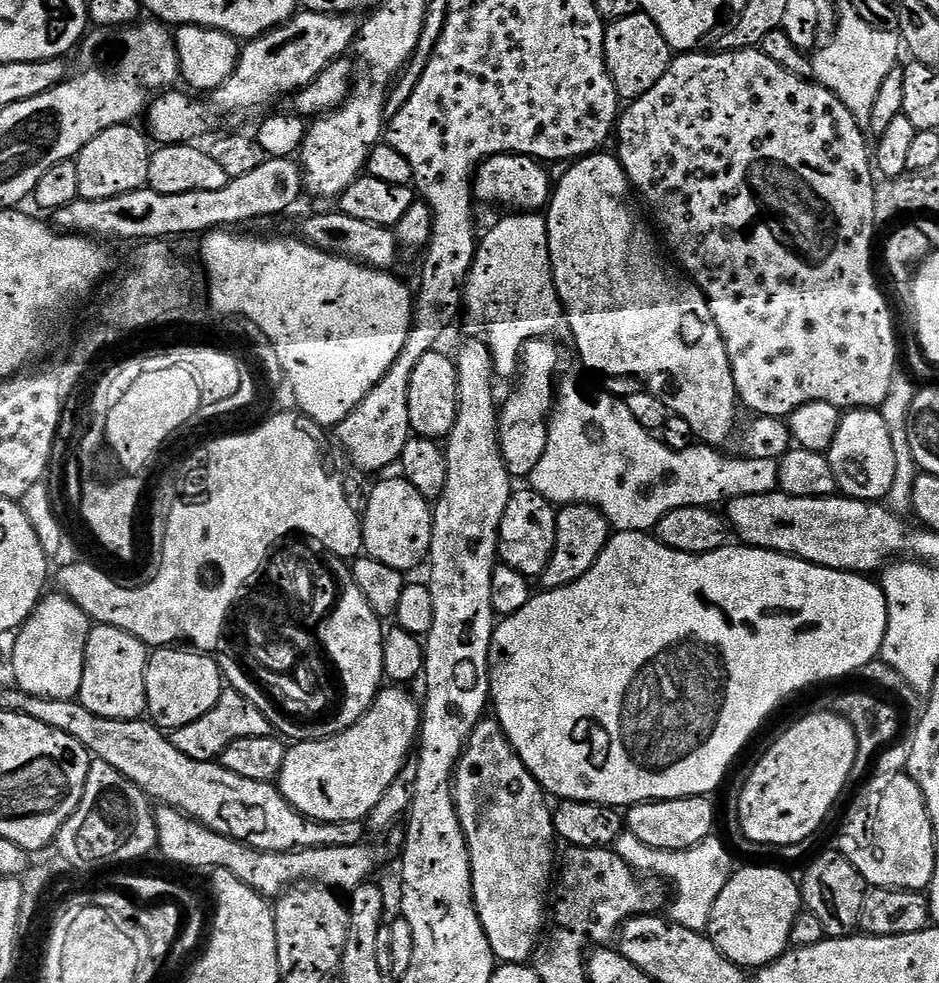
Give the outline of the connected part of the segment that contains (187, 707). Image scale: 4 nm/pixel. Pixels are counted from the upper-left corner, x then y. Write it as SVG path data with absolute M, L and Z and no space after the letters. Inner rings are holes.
M160 646L148 657L146 712L161 730L175 730L202 718L220 701L220 693L226 688L219 663L211 655L199 650L187 651L183 652L180 646Z

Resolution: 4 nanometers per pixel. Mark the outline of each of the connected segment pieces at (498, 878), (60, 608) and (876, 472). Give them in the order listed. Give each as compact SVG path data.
M485 718L472 731L457 765L454 791L456 813L464 837L468 839L468 857L472 863L472 900L476 904L482 930L500 964L528 964L535 957L538 941L545 931L544 903L548 900L548 883L554 880L552 863L556 860L556 852L552 847L558 844L558 837L556 827L552 825L553 809L550 804L548 808L549 801L544 789L518 758L499 720Z
M67 594L45 595L32 615L20 625L12 644L15 687L40 699L75 700L80 695L86 642L94 627L83 607Z
M867 408L845 411L826 455L834 470L837 489L853 500L883 501L894 485L894 447L879 411Z

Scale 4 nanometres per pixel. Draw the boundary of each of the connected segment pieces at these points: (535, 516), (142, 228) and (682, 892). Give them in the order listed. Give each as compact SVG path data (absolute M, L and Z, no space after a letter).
M531 487L513 491L508 499L506 510L500 523L500 538L498 541L498 556L503 563L529 578L539 578L546 570L556 545L556 513L557 509Z
M273 156L262 166L257 166L250 174L242 174L242 178L228 180L222 190L194 190L190 194L158 194L150 187L142 187L130 194L118 194L105 200L76 200L70 206L62 206L54 214L57 229L91 236L117 236L120 240L140 240L136 242L160 242L164 236L190 236L203 234L211 230L222 230L227 226L244 226L250 220L264 220L267 216L280 216L287 208L292 208L305 191L304 173L295 159L287 156Z
M625 834L616 841L614 848L637 873L648 878L659 878L667 882L670 888L672 883L672 888L676 891L676 901L672 904L671 919L695 932L704 932L710 922L710 910L714 910L714 902L718 894L722 894L722 886L726 886L734 871L732 856L718 836L708 836L693 848L667 852L646 846L646 842L642 842L637 836Z

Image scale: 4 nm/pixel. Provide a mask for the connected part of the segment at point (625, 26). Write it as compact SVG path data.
M643 10L613 20L604 33L604 60L608 64L608 73L620 95L621 101L637 100L646 90L650 90L666 74L674 59L674 49L662 38L662 30Z

